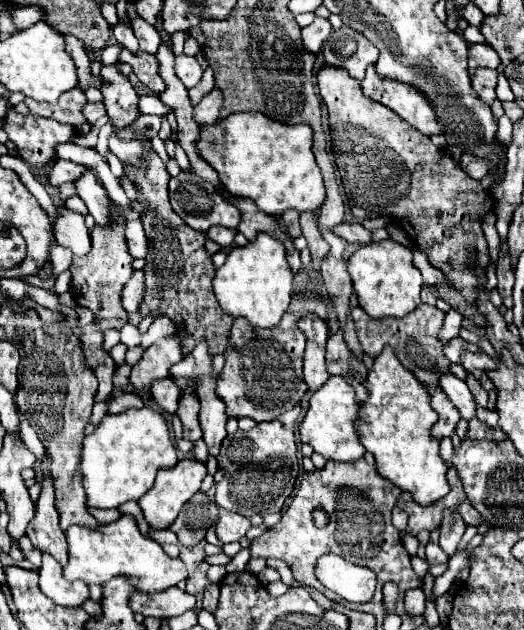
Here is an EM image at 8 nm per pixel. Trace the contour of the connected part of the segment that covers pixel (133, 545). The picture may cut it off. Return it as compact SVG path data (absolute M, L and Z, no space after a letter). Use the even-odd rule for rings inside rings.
M122 514L110 524L98 528L70 526L66 530L68 540L68 564L62 568L66 580L82 580L86 584L104 584L112 576L132 578L134 586L142 592L162 592L188 578L186 566L180 558L170 558L160 544L146 538L130 514Z

